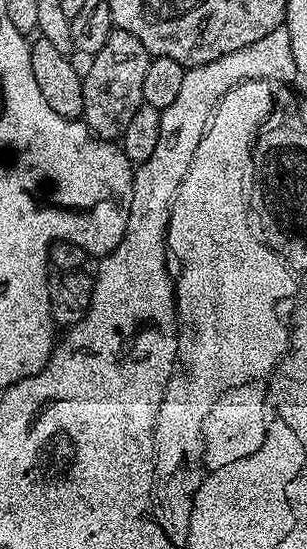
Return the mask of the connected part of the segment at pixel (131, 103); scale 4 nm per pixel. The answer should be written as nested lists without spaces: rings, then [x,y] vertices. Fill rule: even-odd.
[[[114,28],[111,35],[107,35],[107,43],[99,52],[92,54],[89,70],[84,70],[81,86],[83,87],[83,111],[81,117],[86,125],[89,126],[89,132],[94,137],[99,137],[103,141],[116,142],[127,131],[127,123],[135,111],[143,104],[143,79],[147,76],[147,67],[150,63],[147,47],[135,35],[127,31]]]

